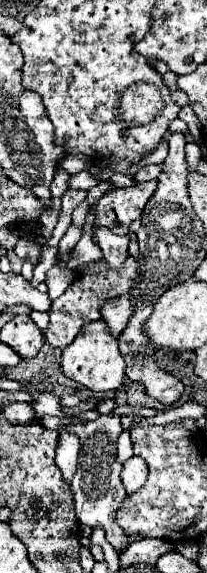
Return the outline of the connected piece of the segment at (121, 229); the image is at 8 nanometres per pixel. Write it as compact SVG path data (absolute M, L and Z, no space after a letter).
M157 181L137 183L133 187L107 191L91 209L95 211L93 225L105 225L115 235L127 235L129 225L141 217L145 203L157 189Z

